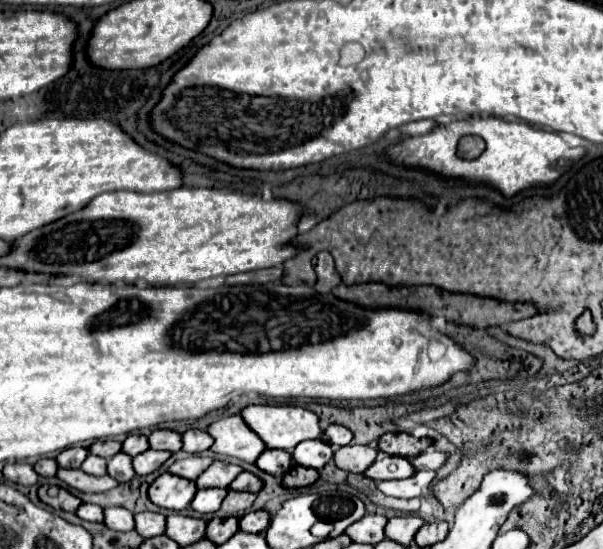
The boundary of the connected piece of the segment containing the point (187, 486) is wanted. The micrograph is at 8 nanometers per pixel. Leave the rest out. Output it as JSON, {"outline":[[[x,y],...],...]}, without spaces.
{"outline":[[[163,472],[149,488],[149,498],[153,504],[169,510],[185,510],[195,498],[197,484],[193,480]]]}

